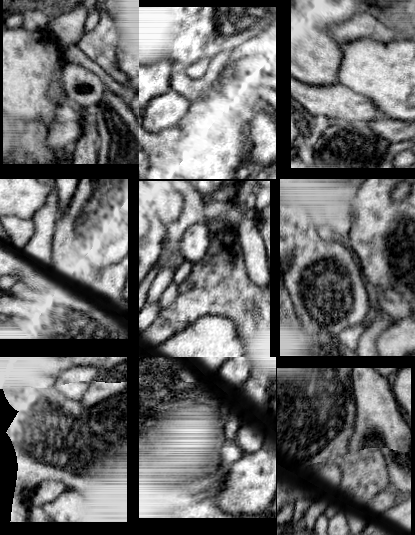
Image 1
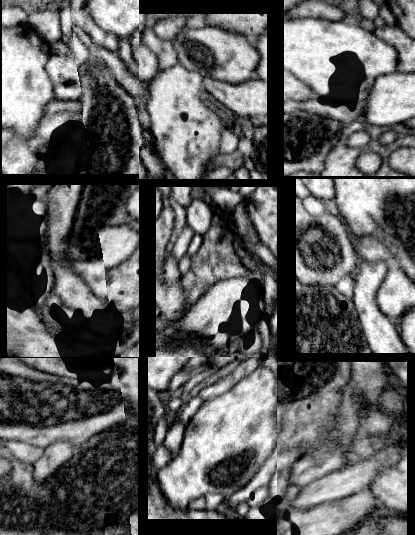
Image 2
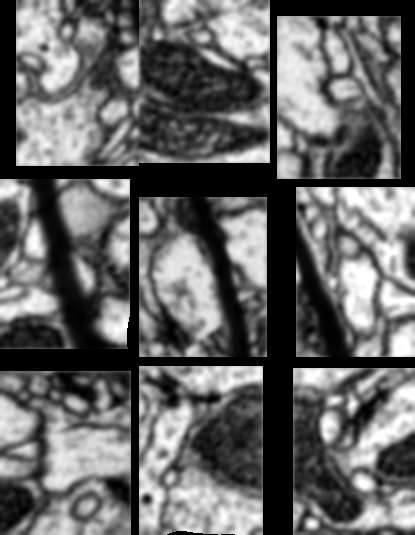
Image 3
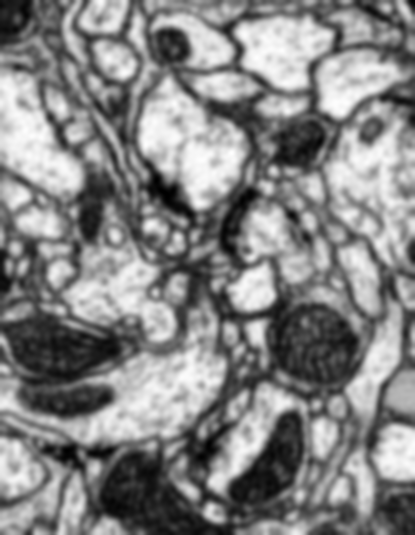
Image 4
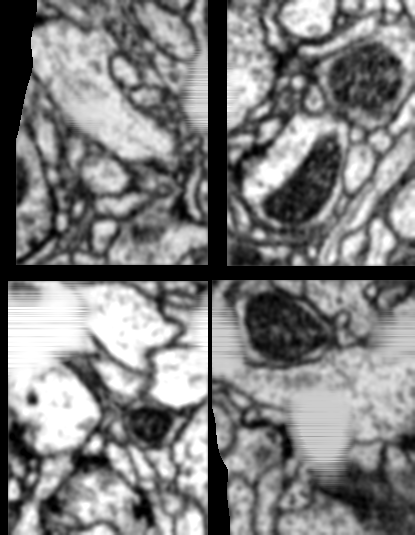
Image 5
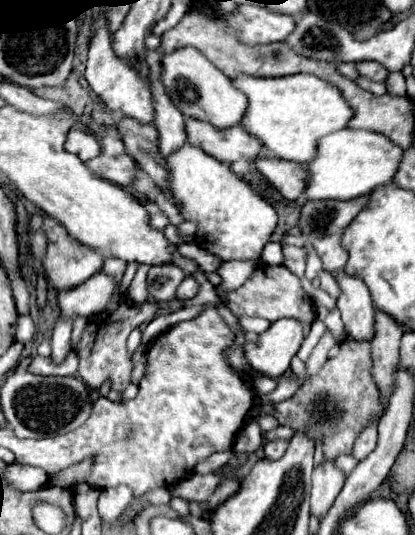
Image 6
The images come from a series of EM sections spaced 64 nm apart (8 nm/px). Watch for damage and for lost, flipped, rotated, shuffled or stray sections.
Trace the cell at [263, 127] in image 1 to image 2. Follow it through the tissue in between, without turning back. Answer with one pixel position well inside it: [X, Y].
[230, 141]

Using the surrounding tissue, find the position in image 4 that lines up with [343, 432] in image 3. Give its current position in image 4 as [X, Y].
[191, 470]

